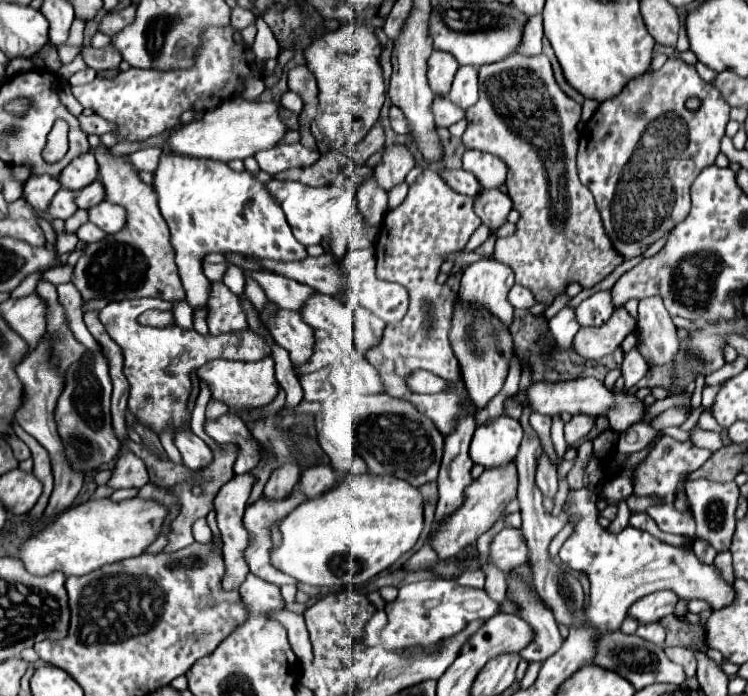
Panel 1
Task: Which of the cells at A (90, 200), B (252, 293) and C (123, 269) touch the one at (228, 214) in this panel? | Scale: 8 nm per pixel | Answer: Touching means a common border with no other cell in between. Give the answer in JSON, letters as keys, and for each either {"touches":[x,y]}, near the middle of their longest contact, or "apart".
{"A":"apart","B":"apart","C":{"touches":[169,240]}}

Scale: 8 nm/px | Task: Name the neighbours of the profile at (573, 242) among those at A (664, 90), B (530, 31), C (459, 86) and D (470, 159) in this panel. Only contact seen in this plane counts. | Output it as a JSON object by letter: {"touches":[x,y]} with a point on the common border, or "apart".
{"A":{"touches":[594,201]},"B":{"touches":[529,55]},"C":{"touches":[477,90]},"D":{"touches":[494,155]}}

